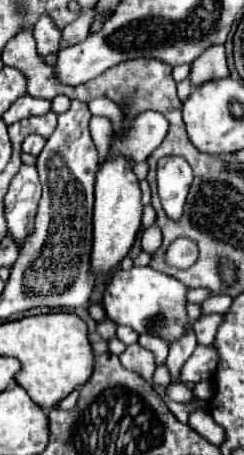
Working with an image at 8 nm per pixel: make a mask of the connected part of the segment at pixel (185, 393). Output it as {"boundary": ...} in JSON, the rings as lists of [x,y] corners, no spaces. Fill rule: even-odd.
{"boundary":[[[170,384],[166,388],[166,396],[170,400],[174,400],[174,402],[180,402],[180,404],[190,404],[190,402],[196,400],[194,394],[192,394],[192,390],[186,384]]]}

